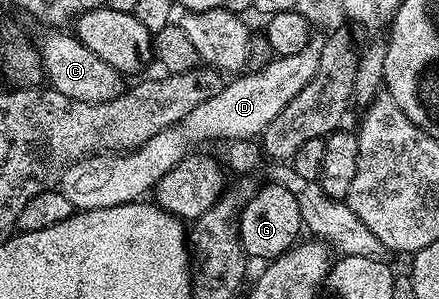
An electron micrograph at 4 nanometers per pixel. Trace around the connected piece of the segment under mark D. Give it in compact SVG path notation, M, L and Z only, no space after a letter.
M313 39L297 55L275 57L264 69L247 71L234 79L228 80L223 90L213 99L205 99L187 118L177 125L162 129L153 139L130 153L96 153L82 161L73 163L63 172L57 189L69 199L75 211L117 207L130 201L146 198L155 188L155 184L177 163L192 152L191 144L199 145L202 141L223 140L223 143L258 138L264 127L273 123L277 115L298 95L317 75L323 41Z

